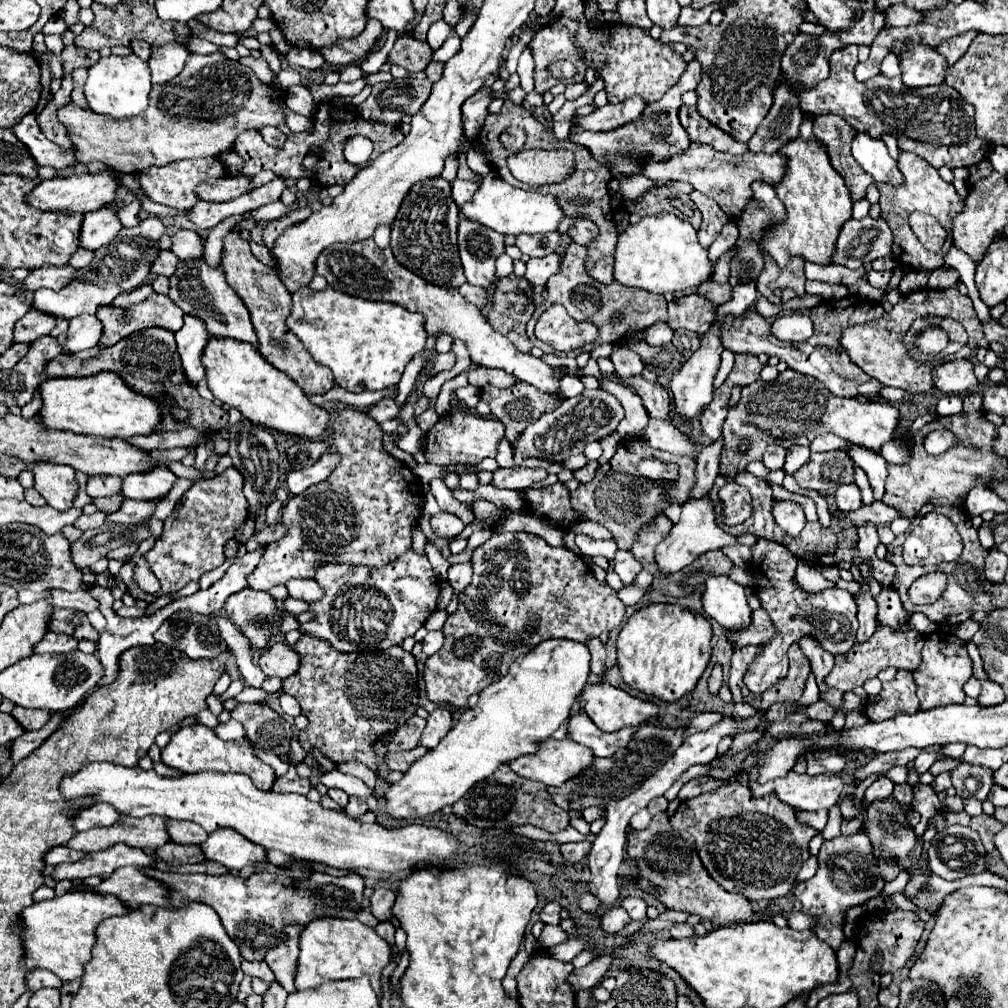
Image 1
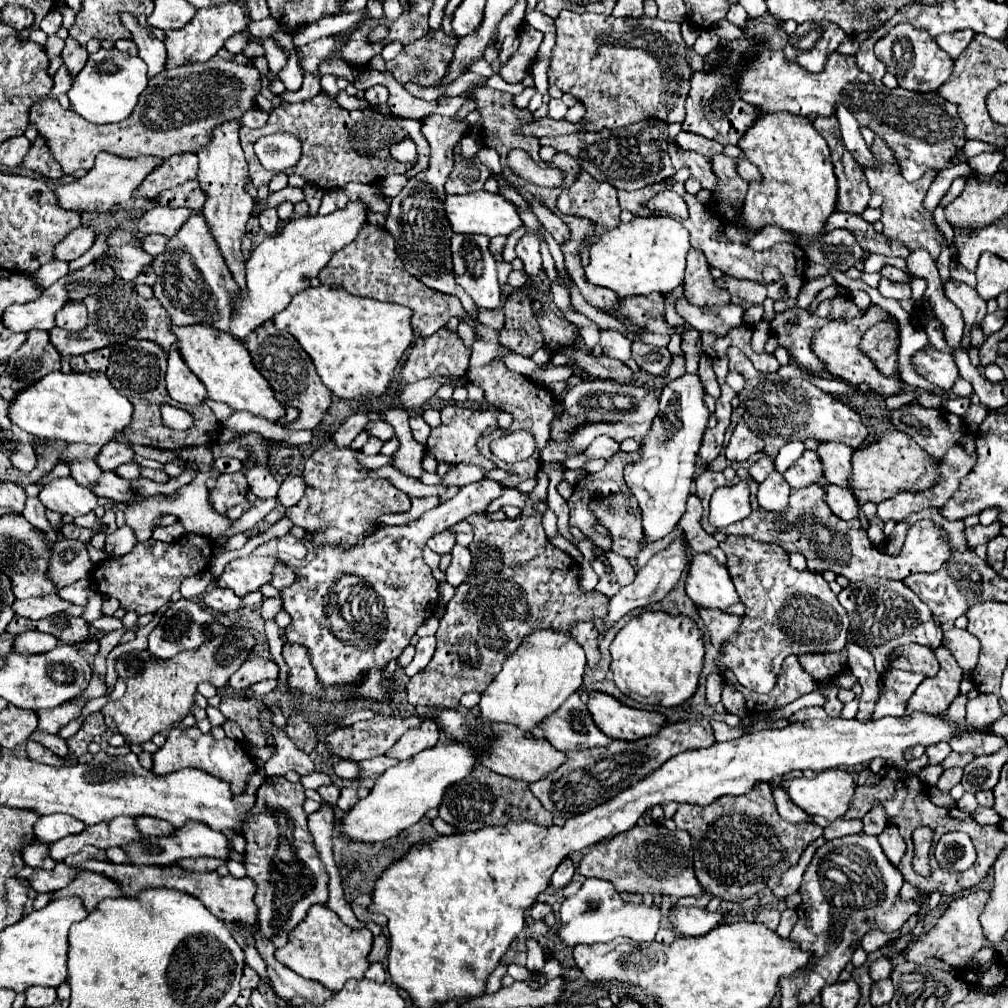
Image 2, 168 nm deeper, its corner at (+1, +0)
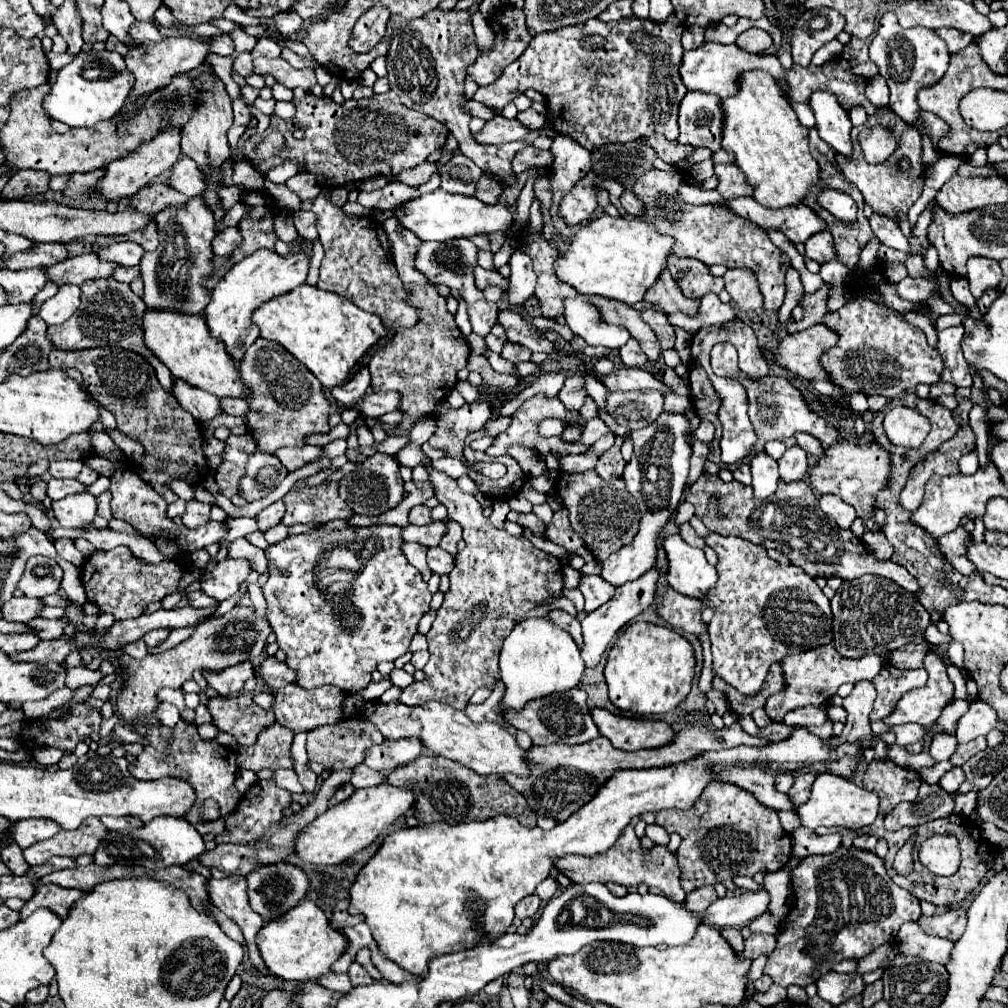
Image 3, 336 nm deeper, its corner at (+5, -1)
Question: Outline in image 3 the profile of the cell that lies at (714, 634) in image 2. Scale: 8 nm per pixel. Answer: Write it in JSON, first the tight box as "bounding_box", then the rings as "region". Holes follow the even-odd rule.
{"bounding_box":[658,589,708,637],"region":[[[668,589],[662,595],[662,607],[658,609],[660,617],[672,623],[674,627],[684,629],[686,633],[692,633],[696,637],[708,633],[708,623],[702,621],[702,601],[694,597],[686,597],[676,593],[674,589]]]}

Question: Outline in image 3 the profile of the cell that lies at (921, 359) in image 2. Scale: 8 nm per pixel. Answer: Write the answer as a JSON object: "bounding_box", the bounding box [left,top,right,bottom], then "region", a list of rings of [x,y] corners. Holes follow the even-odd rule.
{"bounding_box":[822,297,944,397],"region":[[[854,297],[842,309],[832,311],[822,323],[840,335],[838,345],[822,355],[822,365],[830,371],[832,383],[840,385],[846,393],[858,391],[864,395],[896,397],[896,393],[914,389],[920,383],[934,385],[940,381],[944,361],[938,349],[926,343],[926,335],[918,327],[912,327],[900,313],[888,307],[874,305],[864,297]]]}

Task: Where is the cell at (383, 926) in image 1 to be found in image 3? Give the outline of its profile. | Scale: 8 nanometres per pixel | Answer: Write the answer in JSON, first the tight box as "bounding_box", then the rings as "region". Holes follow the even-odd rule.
{"bounding_box":[348,961,374,985],"region":[[[354,961],[354,963],[350,965],[348,975],[350,975],[350,979],[352,979],[352,985],[362,985],[362,983],[372,983],[372,981],[374,981],[374,979],[370,977],[370,973],[368,973],[358,961]]]}

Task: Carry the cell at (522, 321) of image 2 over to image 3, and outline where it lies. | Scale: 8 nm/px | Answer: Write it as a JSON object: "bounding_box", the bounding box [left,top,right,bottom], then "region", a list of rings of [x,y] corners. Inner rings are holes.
{"bounding_box":[500,341,532,363],"region":[[[506,341],[504,347],[502,347],[502,353],[500,353],[504,359],[512,361],[512,363],[522,363],[522,361],[528,361],[532,351],[526,349],[524,345],[518,345],[518,343],[512,343],[512,341]]]}

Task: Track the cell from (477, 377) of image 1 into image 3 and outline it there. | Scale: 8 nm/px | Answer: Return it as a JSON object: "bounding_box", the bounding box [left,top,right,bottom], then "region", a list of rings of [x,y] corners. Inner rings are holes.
{"bounding_box":[356,391,402,419],"region":[[[380,391],[380,393],[366,395],[356,407],[360,409],[362,415],[378,419],[378,417],[398,409],[400,403],[402,403],[402,395],[398,391]]]}

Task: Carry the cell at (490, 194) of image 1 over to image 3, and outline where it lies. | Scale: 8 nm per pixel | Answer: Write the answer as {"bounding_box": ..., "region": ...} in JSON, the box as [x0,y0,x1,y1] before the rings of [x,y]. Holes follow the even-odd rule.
{"bounding_box":[394,189,512,241],"region":[[[436,189],[418,199],[406,201],[400,207],[404,207],[404,211],[400,211],[400,209],[394,211],[394,213],[398,213],[398,221],[402,221],[406,225],[406,229],[418,233],[418,237],[422,237],[422,241],[450,241],[450,239],[458,239],[458,237],[488,235],[494,231],[508,231],[508,227],[512,225],[512,215],[502,204],[486,205],[476,197],[450,195],[442,189]]]}

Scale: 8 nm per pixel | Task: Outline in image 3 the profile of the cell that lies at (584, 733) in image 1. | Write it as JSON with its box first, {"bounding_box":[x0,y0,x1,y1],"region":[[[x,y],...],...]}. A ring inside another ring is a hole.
{"bounding_box":[506,687,600,745],"region":[[[578,687],[566,693],[554,693],[554,697],[544,697],[542,701],[532,701],[522,713],[510,713],[506,721],[516,729],[526,731],[532,737],[534,745],[552,745],[552,743],[576,745],[576,743],[592,741],[600,735],[598,727],[590,717],[590,709],[586,705],[586,691]]]}

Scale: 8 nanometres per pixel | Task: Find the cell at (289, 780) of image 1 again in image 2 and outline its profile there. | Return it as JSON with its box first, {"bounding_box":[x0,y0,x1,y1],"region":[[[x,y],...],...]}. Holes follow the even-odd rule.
{"bounding_box":[244,776,328,948],"region":[[[270,776],[256,792],[254,820],[246,824],[244,832],[244,864],[248,868],[246,876],[254,880],[258,888],[254,904],[258,908],[260,930],[276,948],[286,944],[288,932],[304,920],[310,906],[328,900],[328,872],[314,848],[302,804],[302,784],[292,784],[284,776]]]}

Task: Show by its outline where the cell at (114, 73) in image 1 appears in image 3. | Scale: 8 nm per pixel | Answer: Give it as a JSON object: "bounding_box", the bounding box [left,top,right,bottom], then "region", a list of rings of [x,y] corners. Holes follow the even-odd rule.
{"bounding_box":[44,51,134,127],"region":[[[82,51],[74,61],[60,69],[50,95],[44,99],[44,109],[50,119],[62,121],[70,127],[94,127],[98,121],[106,121],[122,111],[130,91],[134,87],[134,75],[128,71],[124,57],[114,51]]]}

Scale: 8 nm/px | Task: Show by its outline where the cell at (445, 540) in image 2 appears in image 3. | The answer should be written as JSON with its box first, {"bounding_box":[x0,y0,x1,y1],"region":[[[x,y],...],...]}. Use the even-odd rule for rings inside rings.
{"bounding_box":[428,547,454,575],"region":[[[430,547],[428,549],[428,565],[430,565],[432,573],[444,575],[444,573],[450,573],[450,569],[454,567],[454,557],[450,557],[450,553],[442,551],[440,547]]]}

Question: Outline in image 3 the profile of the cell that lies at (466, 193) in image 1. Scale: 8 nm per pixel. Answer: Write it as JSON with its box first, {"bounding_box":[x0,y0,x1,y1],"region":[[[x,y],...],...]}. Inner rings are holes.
{"bounding_box":[440,155,482,195],"region":[[[456,155],[440,169],[440,177],[442,177],[440,187],[444,191],[460,193],[460,195],[474,195],[476,183],[482,177],[482,169],[478,169],[478,165],[474,165],[474,161],[470,161],[468,157]]]}

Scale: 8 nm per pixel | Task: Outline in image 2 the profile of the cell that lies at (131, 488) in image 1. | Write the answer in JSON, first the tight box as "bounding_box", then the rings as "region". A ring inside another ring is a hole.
{"bounding_box":[92,472,132,502],"region":[[[102,472],[102,480],[98,480],[98,484],[94,484],[92,492],[98,498],[110,498],[114,502],[126,502],[132,496],[130,480],[116,476],[116,472]]]}

